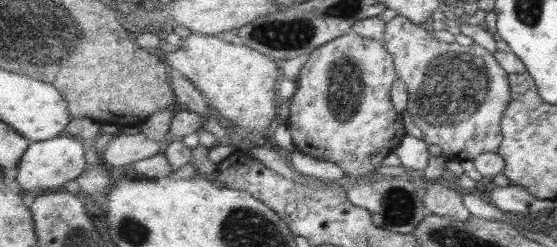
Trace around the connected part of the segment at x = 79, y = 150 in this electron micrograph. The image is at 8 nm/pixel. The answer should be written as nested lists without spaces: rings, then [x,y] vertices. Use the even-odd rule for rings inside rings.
[[[58,136],[46,141],[31,142],[17,166],[16,180],[22,187],[22,191],[38,196],[65,190],[64,185],[68,181],[78,179],[88,168],[84,160],[86,146],[86,142],[71,136]]]

